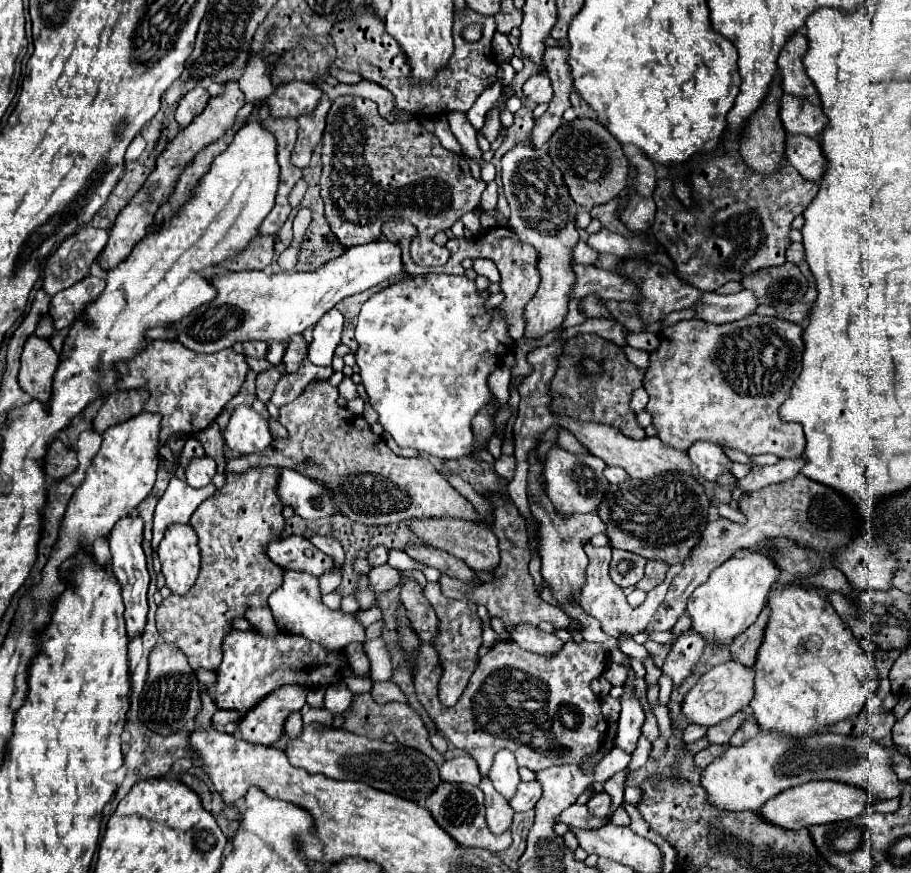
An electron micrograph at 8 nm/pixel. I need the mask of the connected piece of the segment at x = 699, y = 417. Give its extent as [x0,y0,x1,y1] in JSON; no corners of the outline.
[645,315,805,459]

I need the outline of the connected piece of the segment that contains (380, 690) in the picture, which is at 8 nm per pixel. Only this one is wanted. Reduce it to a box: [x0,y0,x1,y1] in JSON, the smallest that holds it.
[371,681,407,703]

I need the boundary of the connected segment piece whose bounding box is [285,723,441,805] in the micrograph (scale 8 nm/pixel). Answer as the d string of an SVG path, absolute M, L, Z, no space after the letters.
M317 723L305 725L301 737L297 741L289 741L285 753L289 755L289 761L295 767L305 769L307 773L321 773L337 781L339 779L363 781L373 789L393 793L419 805L425 803L427 797L433 793L433 789L437 789L437 785L441 783L437 763L413 747L353 735L343 729L325 729Z

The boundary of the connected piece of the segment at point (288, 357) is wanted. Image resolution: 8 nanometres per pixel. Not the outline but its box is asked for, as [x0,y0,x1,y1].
[283,335,307,373]

